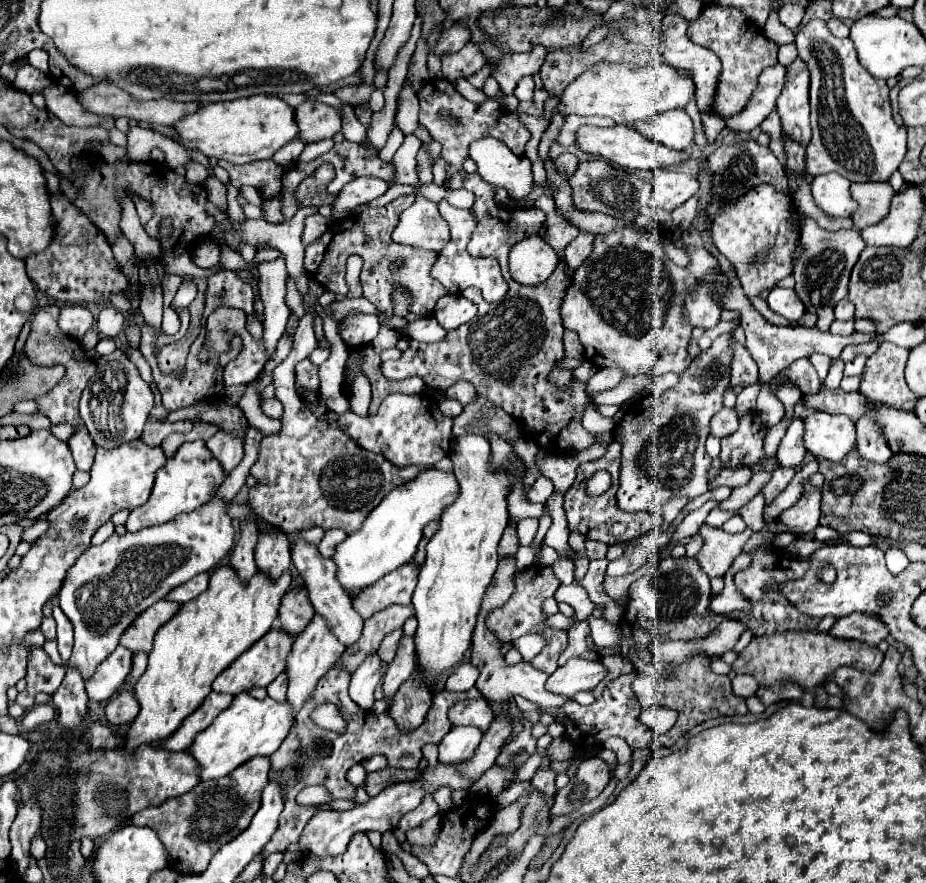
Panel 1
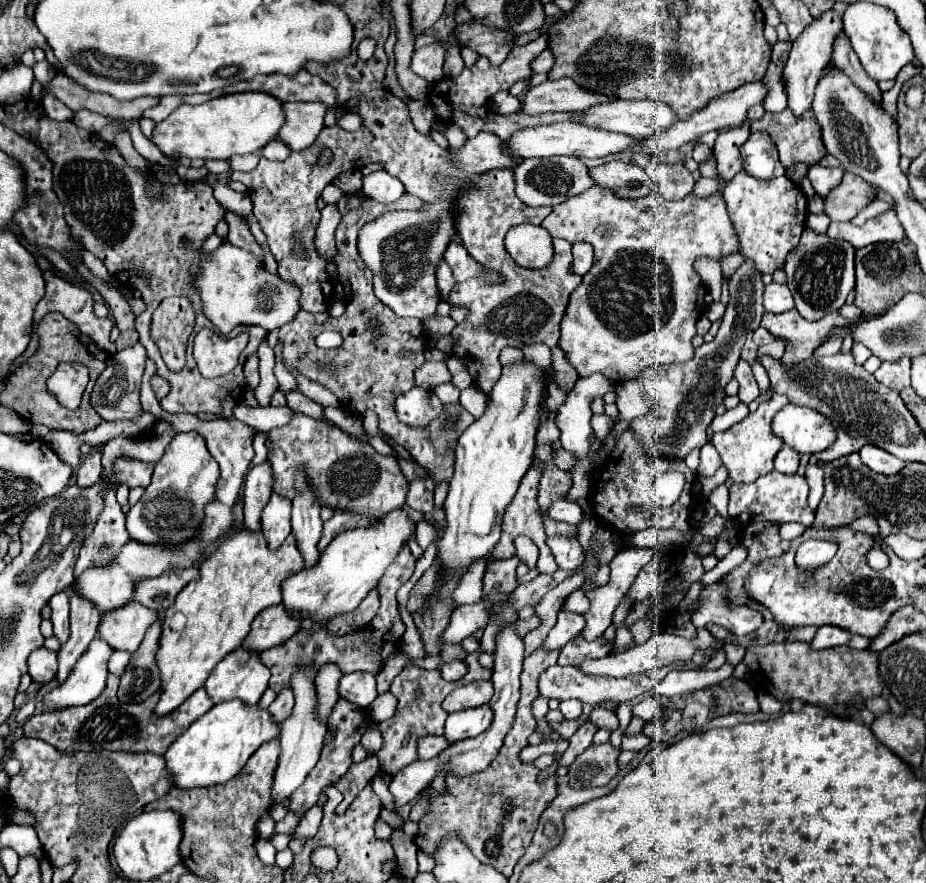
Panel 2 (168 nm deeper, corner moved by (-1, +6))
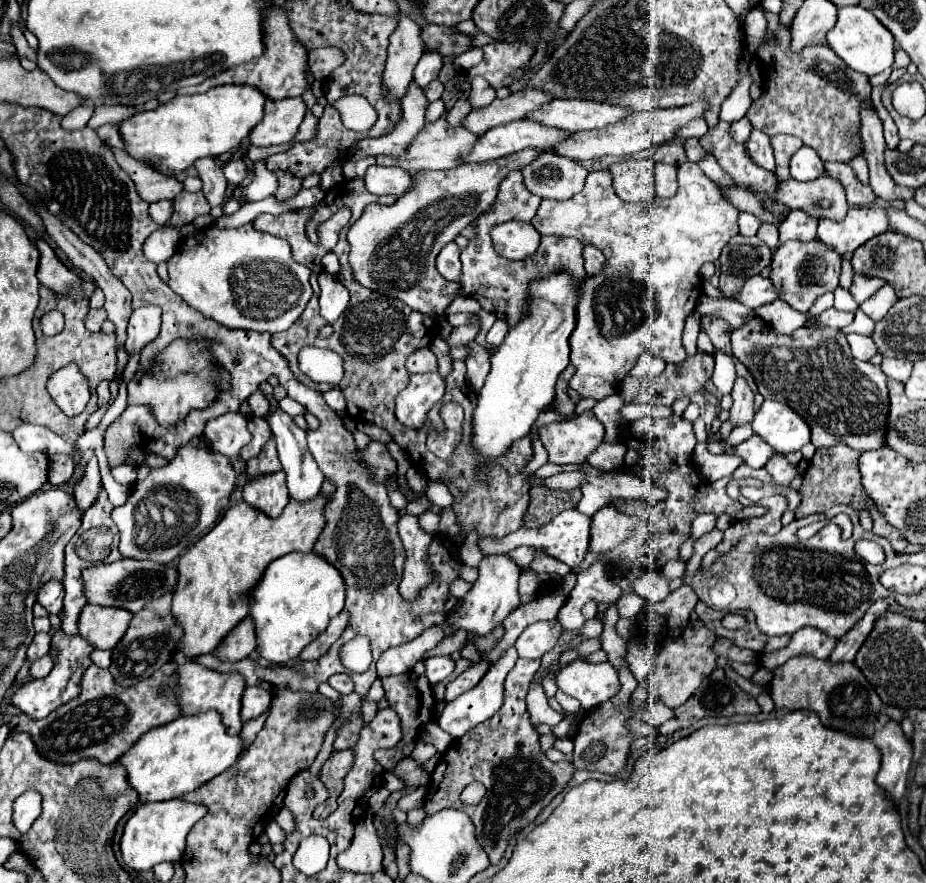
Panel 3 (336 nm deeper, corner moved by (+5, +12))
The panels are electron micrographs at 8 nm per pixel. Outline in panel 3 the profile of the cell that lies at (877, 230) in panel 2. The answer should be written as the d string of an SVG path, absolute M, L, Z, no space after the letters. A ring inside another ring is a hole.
M864 206L850 208L848 216L840 222L822 218L818 224L818 238L836 252L840 252L842 256L846 256L852 254L870 238L886 230L888 230L886 212L876 206Z

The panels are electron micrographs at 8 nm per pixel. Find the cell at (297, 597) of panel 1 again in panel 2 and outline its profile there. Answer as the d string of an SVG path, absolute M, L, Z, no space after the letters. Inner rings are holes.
M282 604L270 606L254 618L252 630L242 642L242 648L264 652L292 638L298 632L298 628L300 622L296 622L296 618L290 618L290 614L284 610Z

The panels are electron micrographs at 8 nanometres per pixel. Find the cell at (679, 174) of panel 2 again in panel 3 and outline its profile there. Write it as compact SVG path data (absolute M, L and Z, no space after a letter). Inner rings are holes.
M656 164L656 194L662 198L674 196L676 192L676 166Z

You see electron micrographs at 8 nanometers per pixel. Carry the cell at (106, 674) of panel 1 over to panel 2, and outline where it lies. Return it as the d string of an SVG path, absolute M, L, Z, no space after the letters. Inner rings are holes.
M94 638L86 648L86 654L82 654L82 658L74 664L74 670L70 672L66 682L44 696L44 708L56 712L70 706L86 706L88 702L98 698L106 686L106 664L112 652L114 650L104 640Z

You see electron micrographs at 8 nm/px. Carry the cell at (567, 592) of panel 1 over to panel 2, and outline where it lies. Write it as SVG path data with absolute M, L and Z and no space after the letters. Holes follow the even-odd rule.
M560 612L556 626L548 632L546 640L542 642L542 650L552 652L560 650L564 644L568 644L572 638L576 638L584 628L584 618L574 612Z

